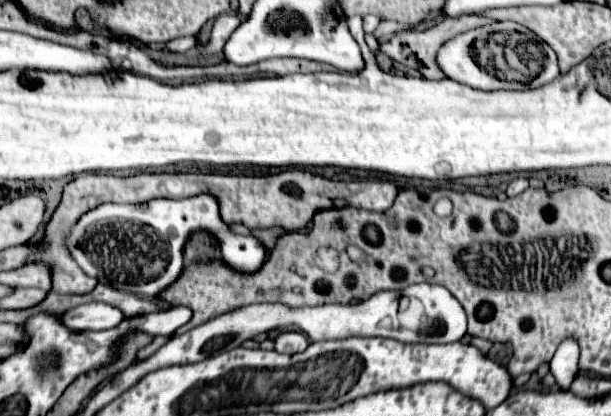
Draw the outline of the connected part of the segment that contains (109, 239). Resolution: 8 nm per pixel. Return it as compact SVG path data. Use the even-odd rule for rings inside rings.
M195 195L187 199L153 199L153 201L137 203L137 205L115 205L115 203L99 205L97 209L85 213L79 219L79 223L71 229L67 237L67 247L83 271L131 271L131 275L153 275L153 279L167 281L167 287L169 287L183 269L181 265L183 245L187 237L191 235L191 231L195 229L207 229L219 239L219 243L223 245L223 259L233 269L243 271L243 273L253 273L263 265L265 247L261 245L261 241L257 241L253 235L233 233L229 225L221 221L219 205L215 197L211 195Z

